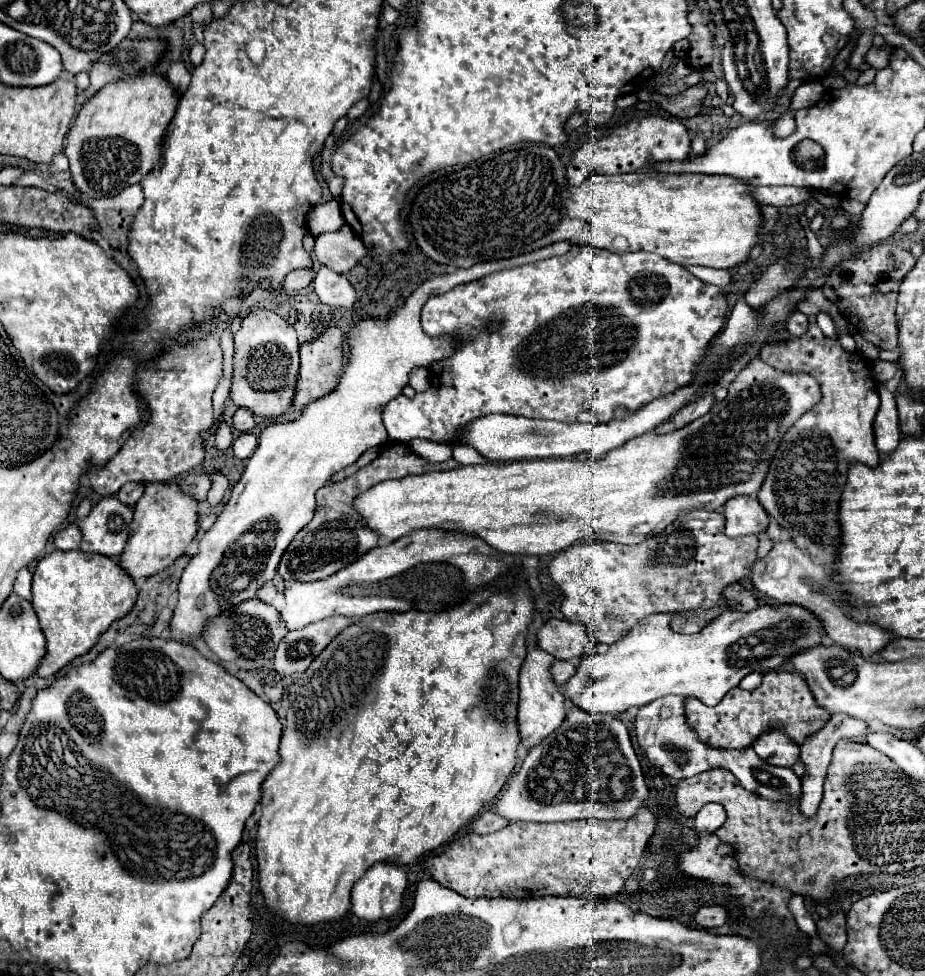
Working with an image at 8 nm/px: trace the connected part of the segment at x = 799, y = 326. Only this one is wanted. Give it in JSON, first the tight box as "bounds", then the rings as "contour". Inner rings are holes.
{"bounds":[787,312,809,336],"contour":[[[795,312],[795,316],[791,316],[791,320],[787,320],[787,330],[793,334],[793,336],[803,336],[807,330],[809,330],[809,320],[805,314],[801,312]]]}

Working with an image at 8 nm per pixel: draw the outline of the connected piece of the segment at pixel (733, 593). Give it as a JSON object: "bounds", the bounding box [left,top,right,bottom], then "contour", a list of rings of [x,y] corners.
{"bounds":[725,584,759,612],"contour":[[[735,584],[735,588],[727,588],[727,594],[725,594],[727,602],[731,604],[731,608],[739,608],[743,612],[751,612],[759,602],[755,598],[755,594],[743,590],[739,584]]]}

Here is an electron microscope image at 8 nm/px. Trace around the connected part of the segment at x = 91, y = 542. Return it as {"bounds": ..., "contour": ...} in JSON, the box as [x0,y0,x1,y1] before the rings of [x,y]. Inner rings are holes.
{"bounds":[79,498,133,556],"contour":[[[101,498],[89,512],[87,518],[79,522],[83,542],[83,552],[95,552],[105,556],[119,556],[125,550],[131,532],[133,508],[125,506],[119,498]]]}

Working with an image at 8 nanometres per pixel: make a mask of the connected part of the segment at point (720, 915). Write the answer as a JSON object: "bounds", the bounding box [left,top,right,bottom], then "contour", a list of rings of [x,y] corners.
{"bounds":[695,904,727,930],"contour":[[[711,904],[711,906],[703,906],[697,914],[695,914],[695,922],[697,926],[703,926],[707,930],[719,928],[727,922],[727,908],[721,904]]]}

